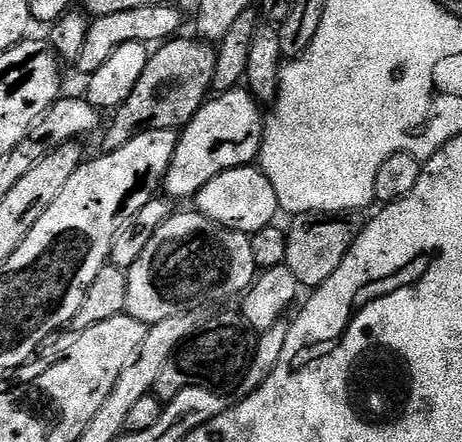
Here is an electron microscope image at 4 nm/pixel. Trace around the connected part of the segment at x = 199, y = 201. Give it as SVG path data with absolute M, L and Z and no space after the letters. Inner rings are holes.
M258 167L234 168L217 174L193 197L197 211L222 228L231 228L235 232L252 233L262 228L270 228L276 223L275 215L281 209L277 202L277 194L273 190L273 182Z

